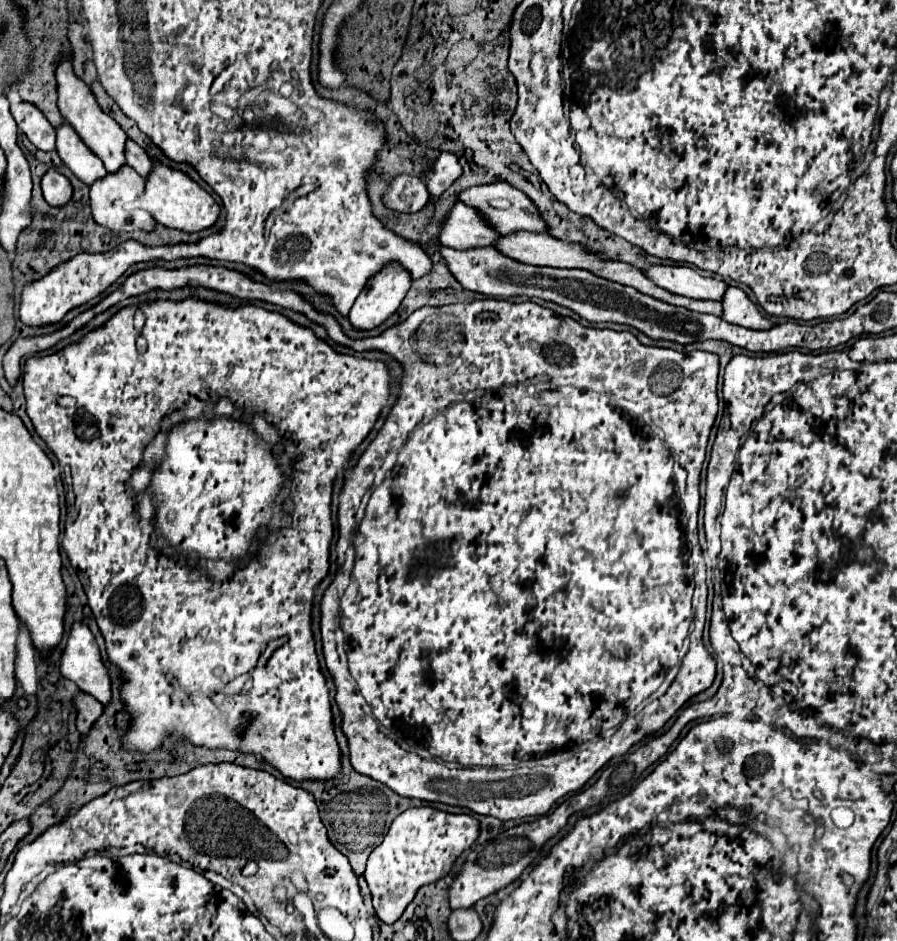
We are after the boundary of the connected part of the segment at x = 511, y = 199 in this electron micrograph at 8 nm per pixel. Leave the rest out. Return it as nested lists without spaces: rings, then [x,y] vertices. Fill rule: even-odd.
[[[493,182],[493,184],[481,184],[481,186],[471,186],[463,192],[459,192],[457,196],[463,204],[475,208],[481,218],[495,228],[499,234],[507,234],[507,232],[519,232],[519,230],[527,230],[527,232],[545,232],[543,220],[539,216],[539,212],[535,210],[533,202],[517,188],[513,188],[507,182]]]

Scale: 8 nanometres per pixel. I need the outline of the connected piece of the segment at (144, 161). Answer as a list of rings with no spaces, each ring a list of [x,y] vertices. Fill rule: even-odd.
[[[127,140],[127,164],[143,178],[151,172],[151,158],[145,154],[141,146],[137,146],[133,140]]]

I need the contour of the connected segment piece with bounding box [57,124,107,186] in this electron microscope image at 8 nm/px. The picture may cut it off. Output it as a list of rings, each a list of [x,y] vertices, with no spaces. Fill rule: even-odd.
[[[63,124],[63,128],[57,130],[57,154],[63,164],[87,186],[107,174],[103,162],[79,140],[79,134],[71,130],[69,124]]]

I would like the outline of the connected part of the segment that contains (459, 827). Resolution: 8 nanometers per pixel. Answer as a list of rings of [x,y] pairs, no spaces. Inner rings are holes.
[[[409,808],[397,816],[385,840],[369,854],[365,880],[371,890],[371,900],[377,918],[383,924],[393,924],[401,918],[405,904],[415,892],[431,884],[451,870],[457,856],[469,848],[479,836],[479,822],[469,814],[447,814],[435,808]]]

